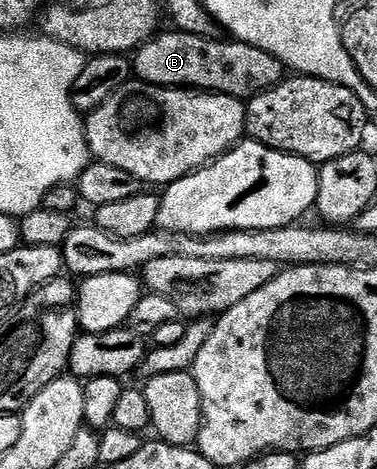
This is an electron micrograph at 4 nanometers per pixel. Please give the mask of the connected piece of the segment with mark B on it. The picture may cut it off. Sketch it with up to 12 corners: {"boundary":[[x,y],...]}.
{"boundary":[[168,29],[134,75],[245,101],[285,78],[254,45]]}

